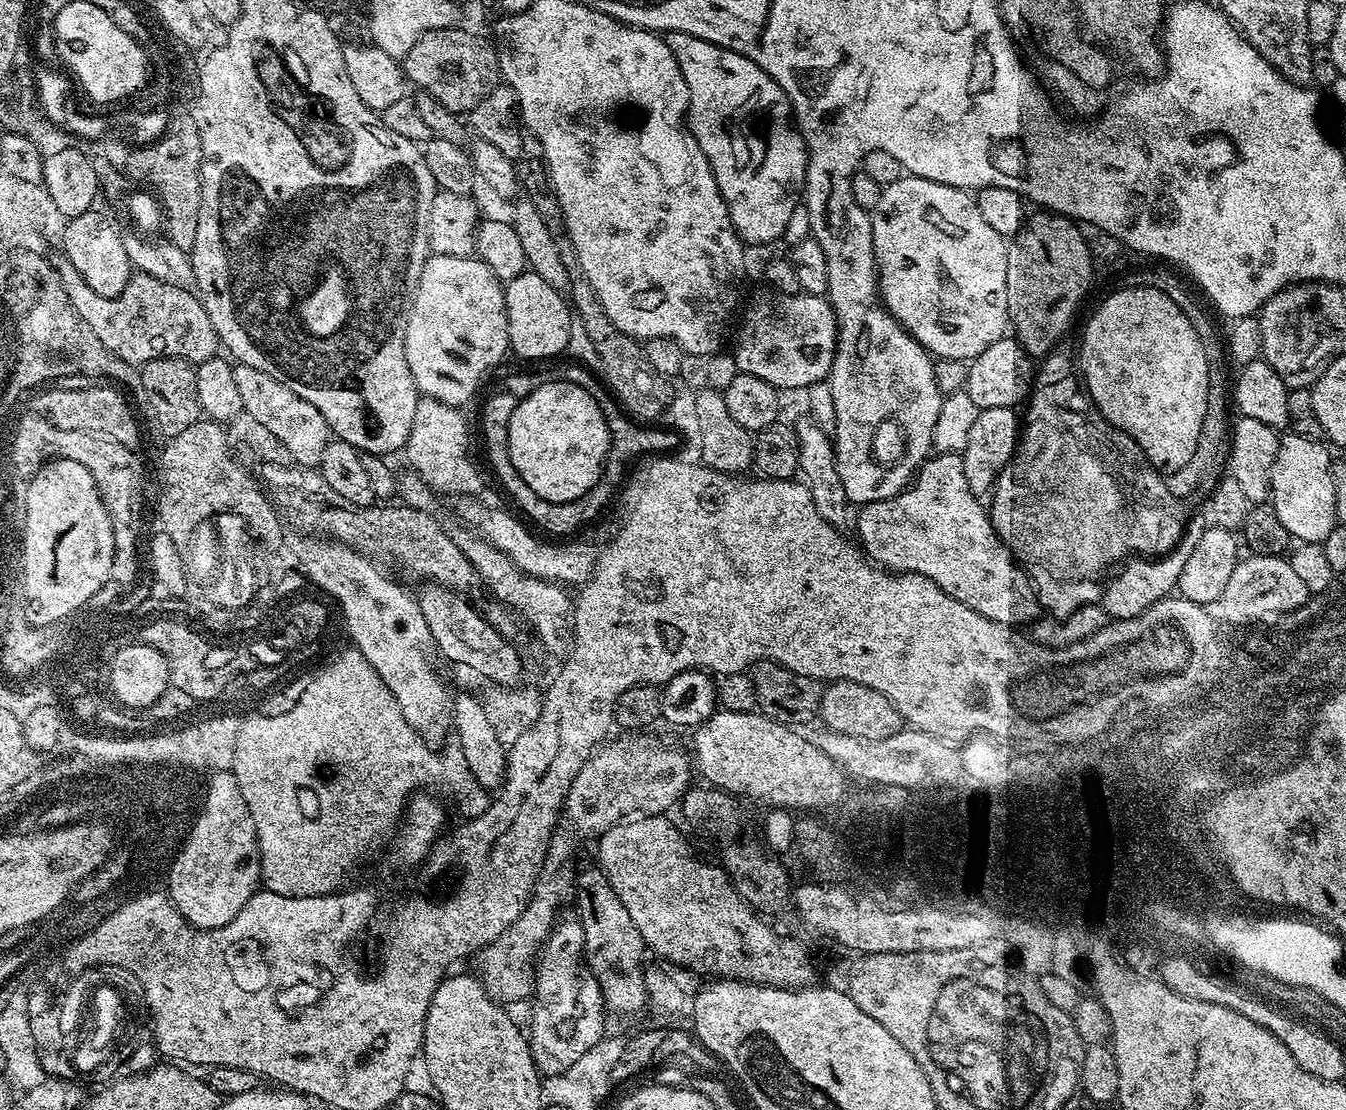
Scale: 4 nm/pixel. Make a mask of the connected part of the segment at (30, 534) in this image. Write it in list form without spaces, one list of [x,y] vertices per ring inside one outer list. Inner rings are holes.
[[[50,460],[38,469],[26,494],[26,524],[24,532],[28,559],[28,593],[39,620],[52,620],[58,625],[63,612],[75,610],[76,604],[100,582],[110,578],[114,562],[114,530],[106,514],[98,486],[86,470],[73,460]]]

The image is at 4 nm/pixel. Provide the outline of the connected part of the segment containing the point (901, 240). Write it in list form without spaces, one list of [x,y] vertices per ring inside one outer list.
[[[904,175],[898,182],[883,185],[878,206],[871,209],[872,241],[874,242],[874,258],[876,259],[876,275],[880,282],[879,299],[890,315],[897,320],[916,341],[936,358],[958,358],[971,362],[975,356],[982,354],[986,346],[994,346],[994,342],[1005,339],[1010,328],[1008,319],[1008,295],[1006,294],[1006,266],[1008,265],[1008,244],[1005,237],[1000,236],[978,214],[975,199],[965,189],[939,184],[927,180],[925,176]]]

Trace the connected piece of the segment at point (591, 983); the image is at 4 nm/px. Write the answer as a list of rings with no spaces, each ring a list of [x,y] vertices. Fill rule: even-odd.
[[[579,919],[563,920],[553,927],[538,957],[536,986],[530,997],[532,1029],[526,1035],[536,1069],[545,1077],[566,1072],[606,1035],[604,995],[584,959],[586,934]]]

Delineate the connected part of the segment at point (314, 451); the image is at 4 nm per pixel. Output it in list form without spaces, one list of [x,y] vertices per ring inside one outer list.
[[[236,364],[234,367],[234,382],[238,386],[238,398],[242,398],[244,412],[250,414],[261,426],[266,426],[302,466],[316,468],[322,462],[322,454],[326,451],[328,441],[333,439],[326,418],[318,414],[315,406],[310,406],[306,398],[298,398],[290,386],[282,386],[278,378],[270,378],[270,374],[262,374],[262,370],[254,370],[254,366]]]

